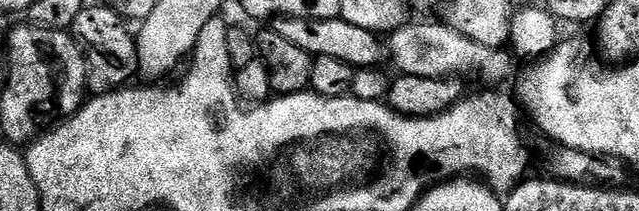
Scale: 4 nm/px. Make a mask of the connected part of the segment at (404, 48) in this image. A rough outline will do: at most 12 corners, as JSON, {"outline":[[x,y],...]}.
{"outline":[[407,20],[385,52],[399,74],[507,82],[516,59],[442,21]]}

